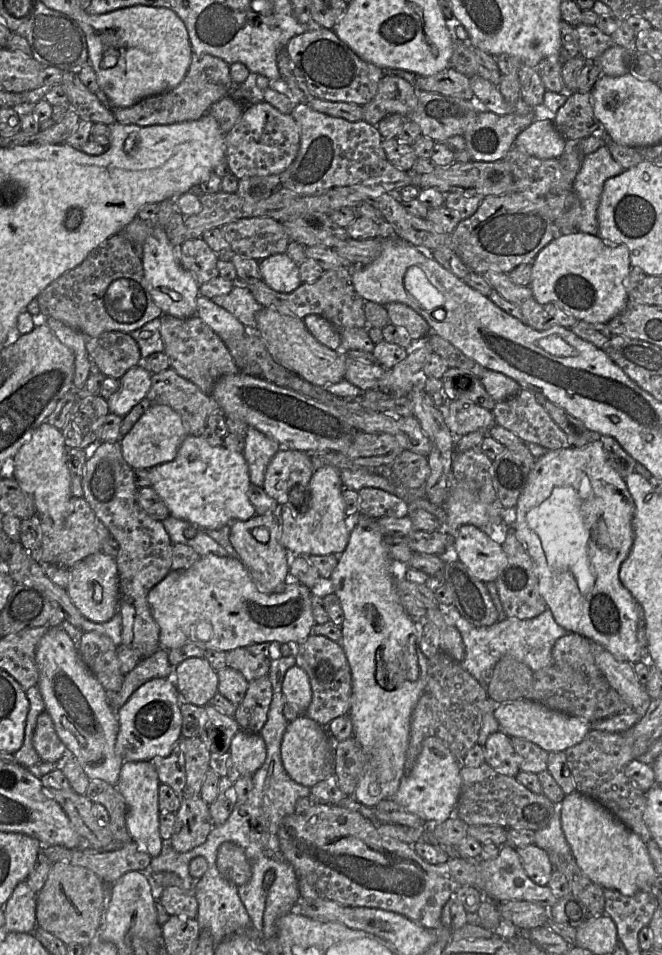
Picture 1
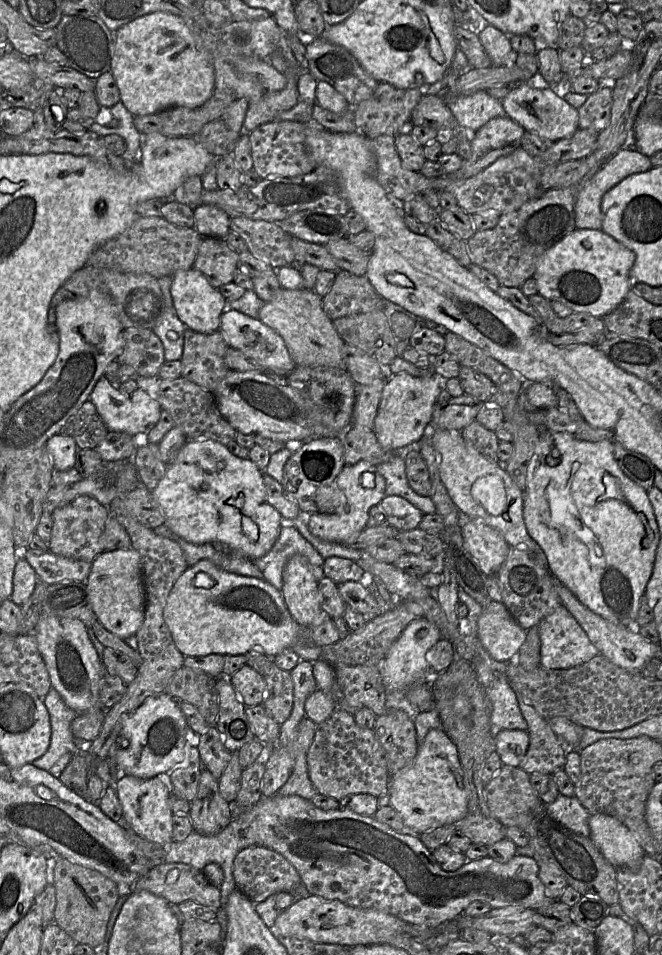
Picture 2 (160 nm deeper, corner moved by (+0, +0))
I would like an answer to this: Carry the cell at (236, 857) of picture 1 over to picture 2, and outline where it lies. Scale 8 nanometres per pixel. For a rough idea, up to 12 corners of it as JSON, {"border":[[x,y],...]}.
{"border":[[249,846],[234,859],[236,889],[253,903],[302,885],[280,853]]}

